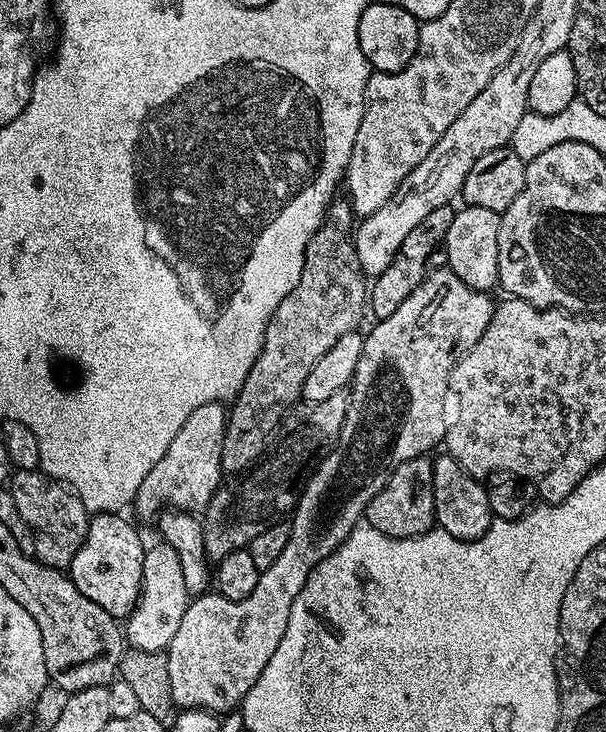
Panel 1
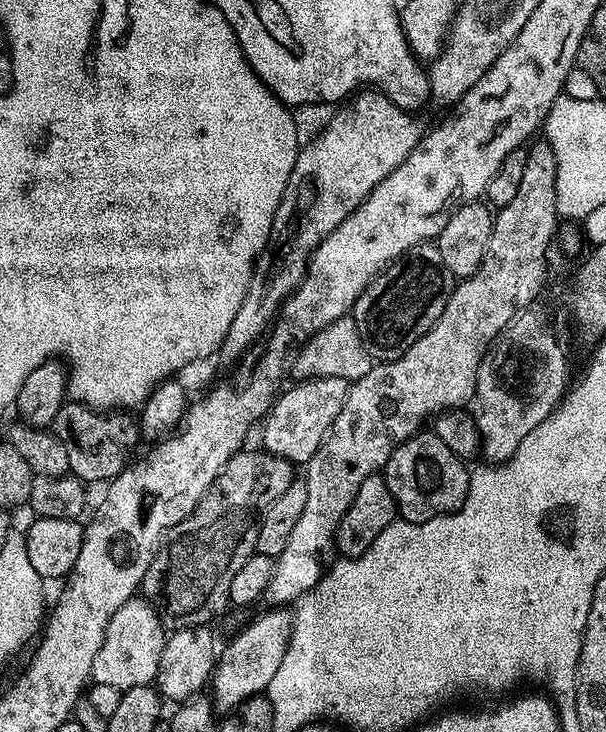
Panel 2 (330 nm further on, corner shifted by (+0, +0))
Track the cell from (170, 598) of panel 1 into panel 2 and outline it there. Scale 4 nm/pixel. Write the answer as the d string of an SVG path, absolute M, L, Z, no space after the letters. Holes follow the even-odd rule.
M143 598L128 600L126 606L122 606L122 610L114 614L114 618L110 618L110 626L106 626L106 638L102 638L102 646L98 649L98 654L94 654L91 679L102 686L114 686L122 694L134 686L151 685L158 674L158 658L162 658L165 639L165 626L152 605Z

